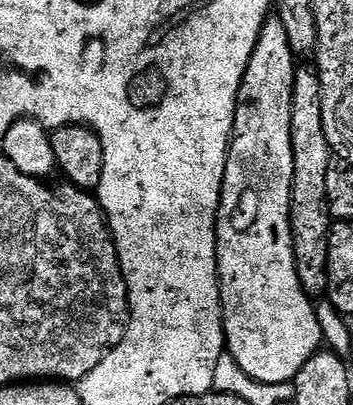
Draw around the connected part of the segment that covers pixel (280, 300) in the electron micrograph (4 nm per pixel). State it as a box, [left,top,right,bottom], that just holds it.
[216,16,325,384]

